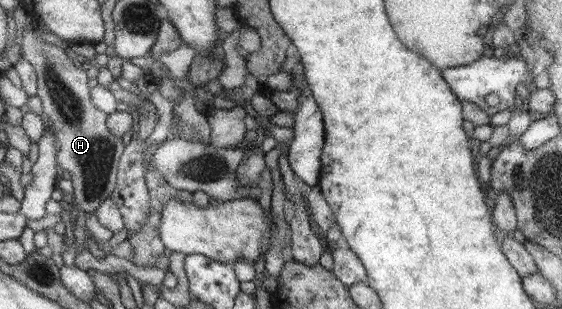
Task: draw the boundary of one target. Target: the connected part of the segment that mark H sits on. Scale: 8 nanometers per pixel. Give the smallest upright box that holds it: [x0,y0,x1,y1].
[20,29,122,213]

